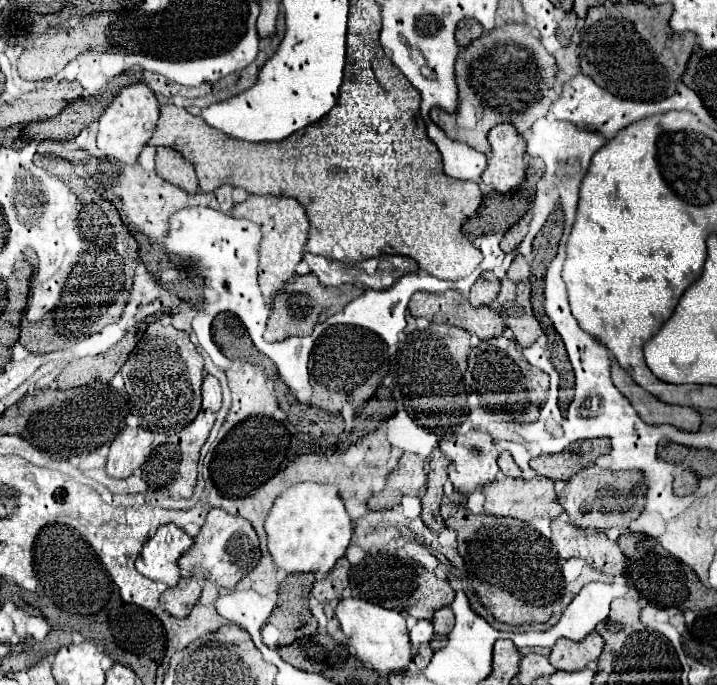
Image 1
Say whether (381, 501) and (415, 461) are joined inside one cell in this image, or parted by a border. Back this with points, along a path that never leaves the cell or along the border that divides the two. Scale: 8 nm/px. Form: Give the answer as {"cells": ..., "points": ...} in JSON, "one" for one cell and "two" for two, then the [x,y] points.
{"cells":"one","points":[[399,482]]}

